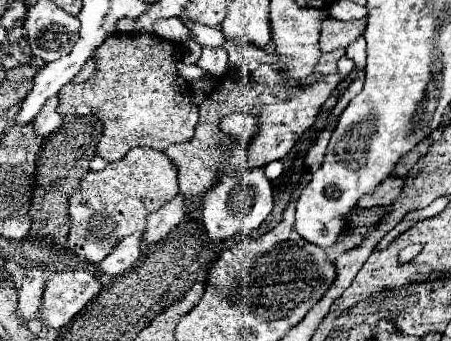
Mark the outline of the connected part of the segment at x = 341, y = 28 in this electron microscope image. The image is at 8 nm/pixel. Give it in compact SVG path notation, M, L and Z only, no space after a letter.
M325 19L319 31L319 49L321 53L333 51L333 49L345 49L353 39L361 37L365 31L365 19L357 21L335 21Z

